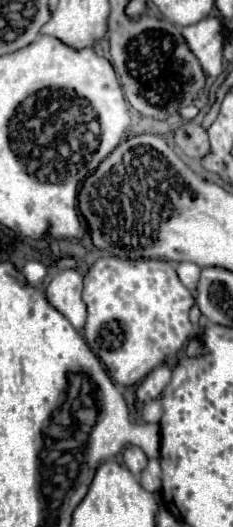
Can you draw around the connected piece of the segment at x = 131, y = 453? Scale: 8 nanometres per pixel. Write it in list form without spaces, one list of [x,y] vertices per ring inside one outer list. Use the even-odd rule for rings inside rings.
[[[129,446],[129,448],[123,452],[123,462],[125,462],[125,466],[129,468],[129,472],[131,472],[133,476],[139,476],[139,474],[145,470],[145,466],[147,466],[147,456],[145,456],[145,452],[143,452],[141,448]]]

